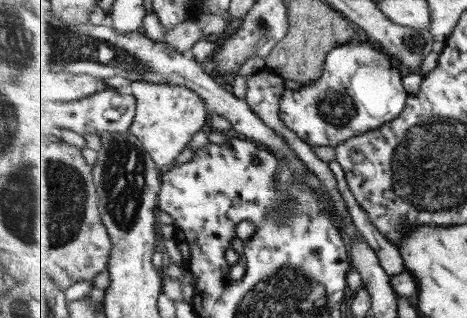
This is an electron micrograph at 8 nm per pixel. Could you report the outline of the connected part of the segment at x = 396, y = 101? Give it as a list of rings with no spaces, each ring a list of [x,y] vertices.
[[[350,41],[339,45],[329,53],[325,61],[325,71],[321,79],[314,79],[312,84],[301,86],[299,90],[287,89],[280,101],[280,118],[284,126],[296,132],[298,137],[304,139],[311,146],[329,146],[335,148],[343,142],[357,136],[362,136],[382,125],[389,124],[400,118],[405,112],[409,93],[405,88],[404,75],[398,69],[392,69],[390,56],[384,51],[380,53],[368,42]]]

